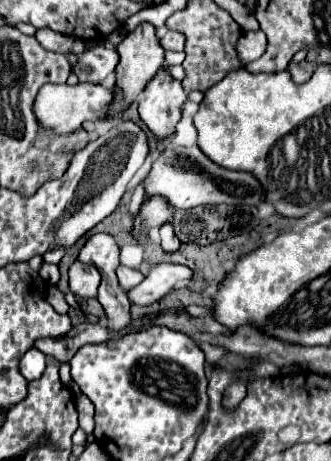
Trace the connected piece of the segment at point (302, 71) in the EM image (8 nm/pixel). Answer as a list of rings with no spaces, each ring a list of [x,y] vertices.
[[[300,62],[300,64],[290,64],[290,74],[294,84],[304,84],[306,80],[310,80],[310,76],[314,74],[314,66],[308,62]]]

